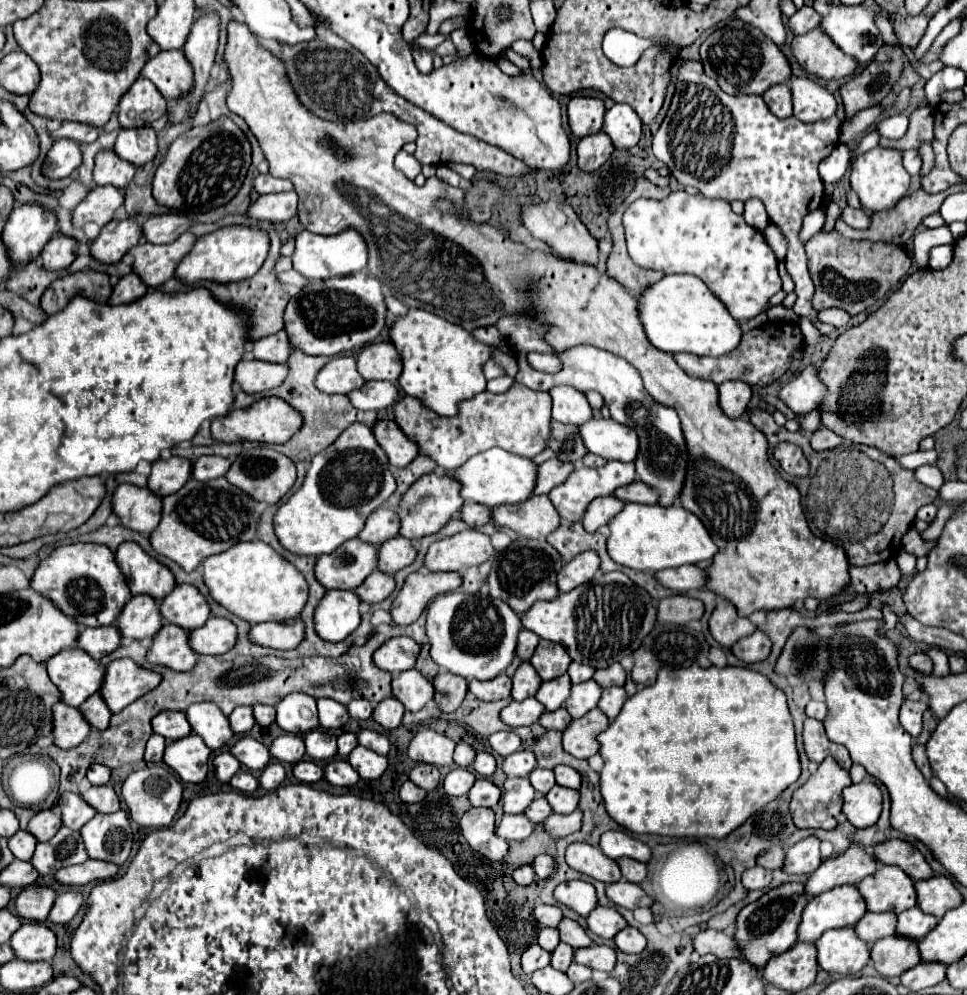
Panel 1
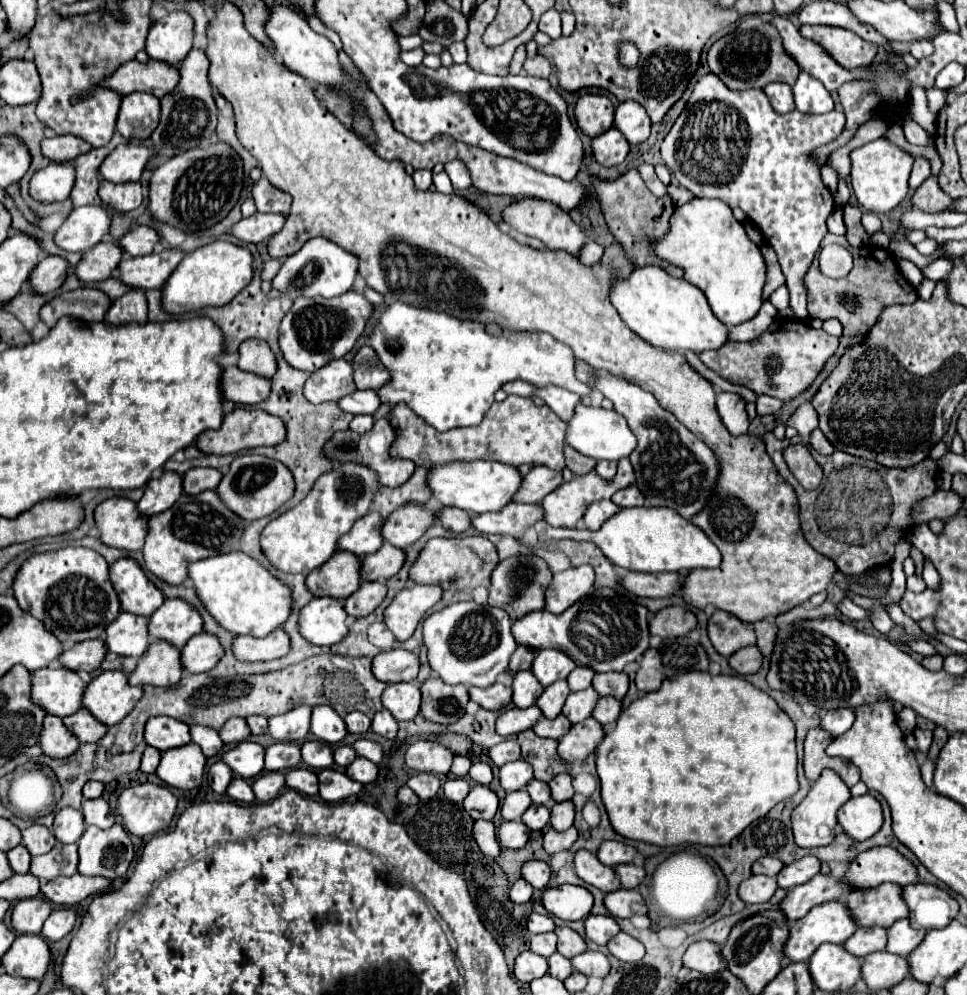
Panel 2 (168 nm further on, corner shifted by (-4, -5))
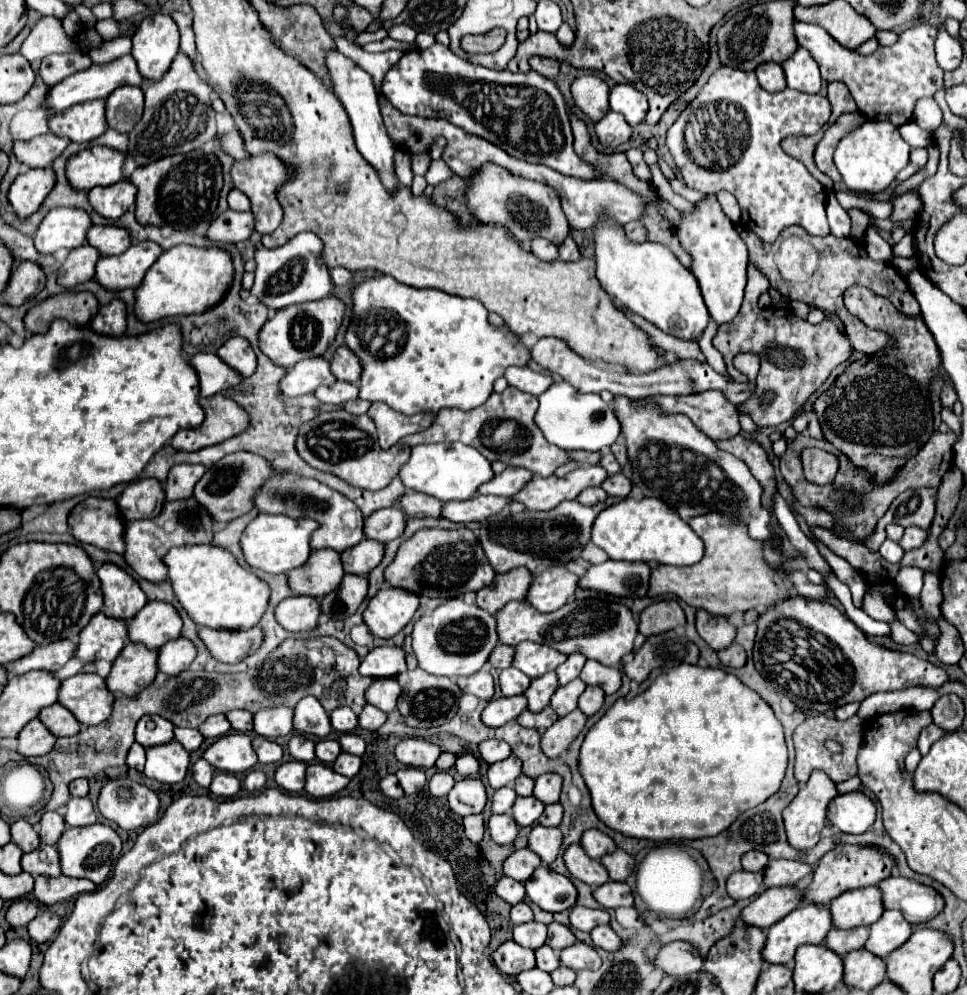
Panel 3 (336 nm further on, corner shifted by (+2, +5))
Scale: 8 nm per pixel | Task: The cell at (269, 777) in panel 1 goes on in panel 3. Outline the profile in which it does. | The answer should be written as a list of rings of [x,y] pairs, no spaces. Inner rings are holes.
[[[250,770],[244,778],[244,788],[248,792],[260,792],[264,788],[264,784],[266,784],[266,776],[260,770]]]

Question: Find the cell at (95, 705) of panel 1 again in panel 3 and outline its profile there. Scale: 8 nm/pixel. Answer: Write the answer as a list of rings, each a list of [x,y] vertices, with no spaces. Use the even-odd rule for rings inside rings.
[[[52,704],[48,708],[42,708],[42,712],[38,714],[38,720],[58,738],[62,736],[74,736],[80,732],[80,724],[78,720],[62,706]]]

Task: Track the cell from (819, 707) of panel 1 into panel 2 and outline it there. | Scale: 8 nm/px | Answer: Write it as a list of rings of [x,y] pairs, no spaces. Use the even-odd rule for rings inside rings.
[[[844,708],[844,710],[826,710],[820,718],[820,726],[828,730],[832,736],[844,734],[854,722],[854,710]]]

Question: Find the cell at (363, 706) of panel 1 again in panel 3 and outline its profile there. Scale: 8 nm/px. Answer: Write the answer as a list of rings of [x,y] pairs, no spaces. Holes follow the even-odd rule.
[[[342,706],[342,708],[336,708],[336,710],[330,712],[330,724],[332,724],[334,730],[338,730],[342,734],[348,734],[356,728],[358,716],[348,706]]]

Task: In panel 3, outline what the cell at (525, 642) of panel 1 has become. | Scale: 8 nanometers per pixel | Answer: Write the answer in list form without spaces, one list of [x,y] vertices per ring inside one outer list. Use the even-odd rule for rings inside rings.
[[[500,644],[494,648],[488,664],[492,668],[498,668],[498,670],[504,670],[512,664],[512,658],[514,658],[514,648],[512,646],[506,646],[506,644]]]

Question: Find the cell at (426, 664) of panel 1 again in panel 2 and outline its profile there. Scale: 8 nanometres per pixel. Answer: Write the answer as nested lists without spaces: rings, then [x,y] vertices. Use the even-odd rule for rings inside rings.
[[[422,646],[422,648],[420,648],[420,674],[418,674],[416,682],[422,684],[430,674],[432,674],[432,668],[428,666],[428,660],[426,660],[426,648]]]

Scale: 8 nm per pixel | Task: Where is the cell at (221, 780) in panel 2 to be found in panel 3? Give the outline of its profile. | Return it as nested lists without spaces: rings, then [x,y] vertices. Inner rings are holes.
[[[200,758],[194,768],[192,768],[192,778],[196,780],[196,784],[200,784],[202,788],[208,788],[210,782],[212,782],[212,776],[214,776],[214,768],[204,760]]]

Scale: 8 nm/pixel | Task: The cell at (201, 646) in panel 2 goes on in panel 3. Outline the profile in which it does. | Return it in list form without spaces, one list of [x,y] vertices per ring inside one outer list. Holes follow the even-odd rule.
[[[186,638],[170,640],[170,644],[164,644],[158,650],[158,670],[174,676],[186,670],[194,658],[196,658],[196,648],[190,640]]]

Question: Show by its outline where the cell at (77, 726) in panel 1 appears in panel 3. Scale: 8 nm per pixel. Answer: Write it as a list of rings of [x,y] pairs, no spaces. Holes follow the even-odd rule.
[[[34,718],[18,734],[18,754],[22,754],[24,758],[42,756],[50,752],[50,748],[54,748],[54,742],[56,736],[52,736],[50,730],[46,730],[44,724],[38,718]]]

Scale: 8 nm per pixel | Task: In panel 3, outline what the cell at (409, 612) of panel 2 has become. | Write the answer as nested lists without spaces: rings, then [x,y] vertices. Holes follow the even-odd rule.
[[[386,586],[368,602],[362,614],[364,624],[370,634],[378,638],[392,638],[412,620],[418,604],[420,600],[416,594]]]

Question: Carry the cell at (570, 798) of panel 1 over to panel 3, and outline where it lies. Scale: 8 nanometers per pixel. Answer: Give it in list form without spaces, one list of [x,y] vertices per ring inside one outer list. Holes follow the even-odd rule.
[[[550,804],[544,808],[544,814],[540,816],[538,824],[542,826],[558,826],[562,820],[562,806],[560,804]]]

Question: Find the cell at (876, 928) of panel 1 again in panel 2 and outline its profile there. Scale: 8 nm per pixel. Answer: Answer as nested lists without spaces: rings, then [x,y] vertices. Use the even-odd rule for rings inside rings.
[[[858,928],[844,944],[844,948],[848,952],[852,952],[854,956],[864,958],[866,954],[878,952],[886,948],[886,940],[888,940],[888,932],[884,928]]]

